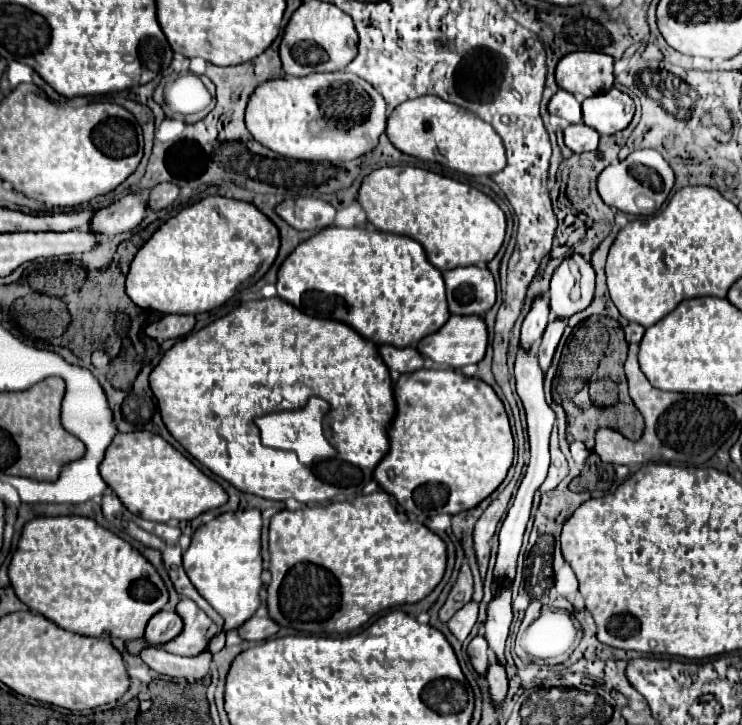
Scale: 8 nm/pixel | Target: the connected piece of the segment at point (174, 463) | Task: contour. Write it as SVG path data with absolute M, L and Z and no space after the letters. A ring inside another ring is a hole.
M147 430L118 434L106 450L100 474L130 512L152 522L194 520L202 512L228 502L228 494L218 482L200 472L162 436Z

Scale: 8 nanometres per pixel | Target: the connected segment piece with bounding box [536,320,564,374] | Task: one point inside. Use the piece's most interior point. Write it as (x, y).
(554, 330)

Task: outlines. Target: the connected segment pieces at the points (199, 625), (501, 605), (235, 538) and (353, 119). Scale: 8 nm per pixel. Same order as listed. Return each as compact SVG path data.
M182 598L176 606L178 616L184 620L184 630L178 638L164 644L162 648L180 654L180 656L194 656L208 648L208 630L214 626L214 622L188 598Z
M512 582L504 586L506 590L496 596L496 600L490 600L488 604L488 618L484 626L484 636L488 640L488 646L492 648L492 654L498 656L500 662L504 662L504 642L508 638L508 628L512 622Z
M236 510L236 512L224 512L212 522L198 528L192 536L190 548L184 552L184 568L196 590L208 600L208 604L224 618L224 632L240 628L246 620L250 620L256 610L260 608L260 590L262 590L262 544L260 544L260 532L262 532L262 514L260 510Z
M344 70L332 74L310 74L304 78L278 78L260 84L250 96L246 126L262 146L268 146L282 156L316 162L344 162L370 152L378 144L378 136L386 128L386 102L366 80Z

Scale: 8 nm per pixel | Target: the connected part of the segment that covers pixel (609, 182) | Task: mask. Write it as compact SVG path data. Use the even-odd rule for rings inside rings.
M642 148L642 150L634 150L632 154L628 154L628 158L604 168L598 176L596 186L598 186L598 194L604 204L608 204L620 212L626 212L626 214L638 214L638 208L634 206L634 198L638 194L644 194L644 196L652 198L656 202L656 206L660 208L674 186L674 172L668 166L668 162L662 158L660 152L656 152L652 148L646 148L646 150Z

